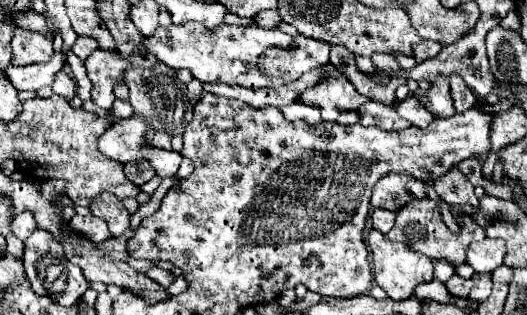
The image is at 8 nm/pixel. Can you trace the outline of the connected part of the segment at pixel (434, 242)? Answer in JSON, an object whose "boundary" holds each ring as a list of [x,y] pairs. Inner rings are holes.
{"boundary":[[[430,198],[412,200],[412,204],[406,204],[404,208],[400,208],[400,212],[396,212],[396,224],[386,234],[386,238],[392,242],[404,242],[410,248],[416,248],[418,252],[422,252],[430,258],[444,258],[450,264],[458,266],[458,264],[464,264],[464,252],[466,252],[468,244],[472,240],[482,240],[486,236],[482,228],[476,228],[476,224],[472,224],[470,216],[464,214],[464,220],[460,220],[460,222],[462,222],[460,234],[452,234],[448,230],[448,226],[442,222],[442,212],[434,200],[430,200]],[[400,218],[402,218],[402,222],[400,222]]]}

